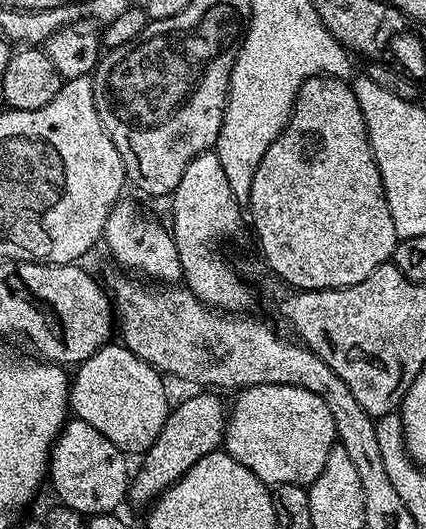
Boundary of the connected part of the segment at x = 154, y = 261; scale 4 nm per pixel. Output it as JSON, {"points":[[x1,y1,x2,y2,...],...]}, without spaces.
{"points":[[120,198,113,206,105,222,102,243,107,244,112,258,123,267,120,269,140,277,148,276,143,278,163,286,174,285,183,275,174,236,164,225,162,228,153,217,146,216,133,201,127,199]]}

